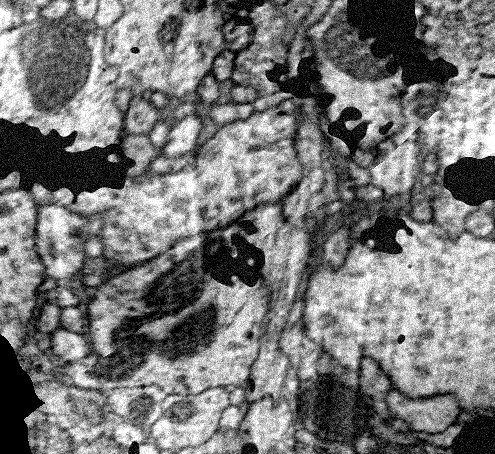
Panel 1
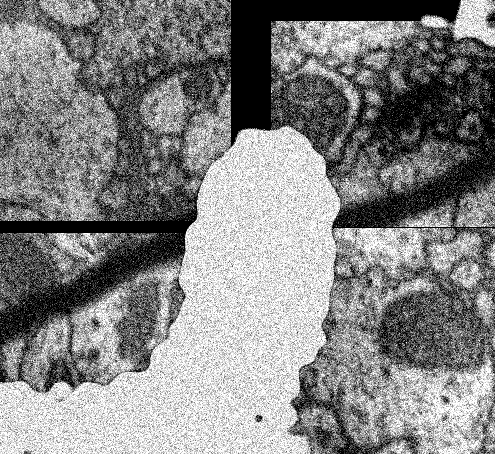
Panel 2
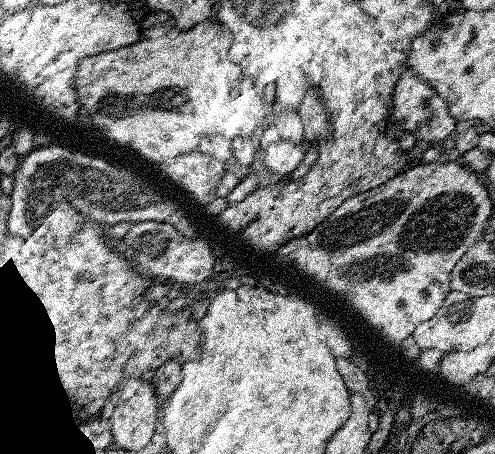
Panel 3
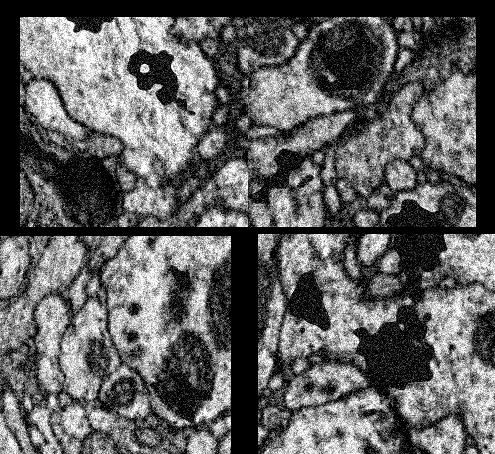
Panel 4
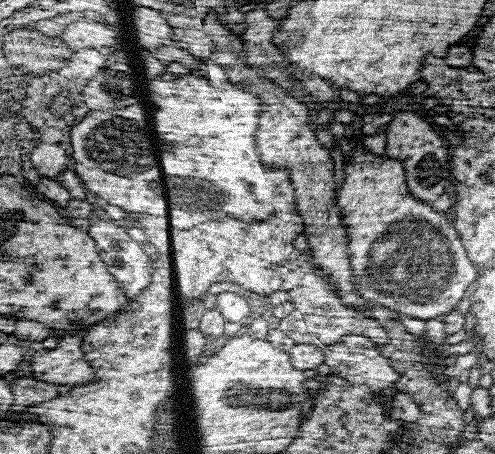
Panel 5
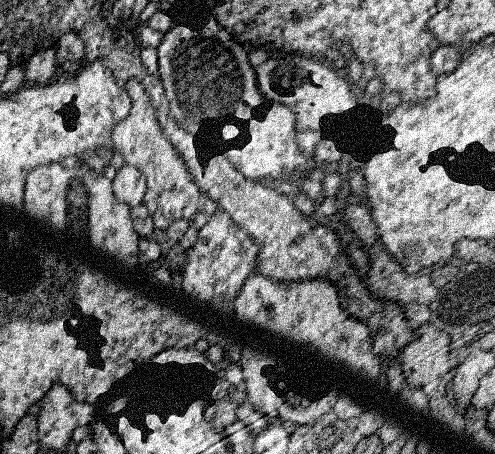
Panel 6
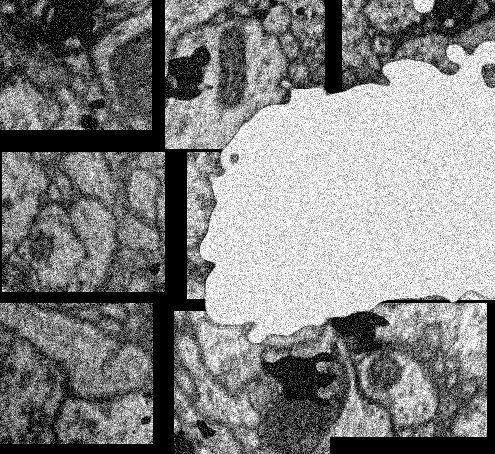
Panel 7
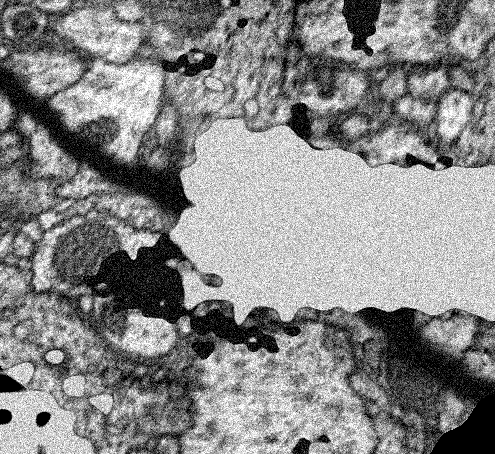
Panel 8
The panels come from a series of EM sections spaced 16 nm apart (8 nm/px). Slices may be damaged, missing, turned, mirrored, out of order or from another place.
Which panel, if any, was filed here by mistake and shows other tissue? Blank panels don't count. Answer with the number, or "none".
none

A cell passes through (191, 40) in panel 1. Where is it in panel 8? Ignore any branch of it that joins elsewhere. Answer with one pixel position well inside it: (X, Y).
(103, 125)

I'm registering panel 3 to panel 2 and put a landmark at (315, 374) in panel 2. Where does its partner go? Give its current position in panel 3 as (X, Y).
(380, 72)

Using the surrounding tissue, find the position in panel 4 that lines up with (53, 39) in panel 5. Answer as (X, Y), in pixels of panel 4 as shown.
(84, 447)

